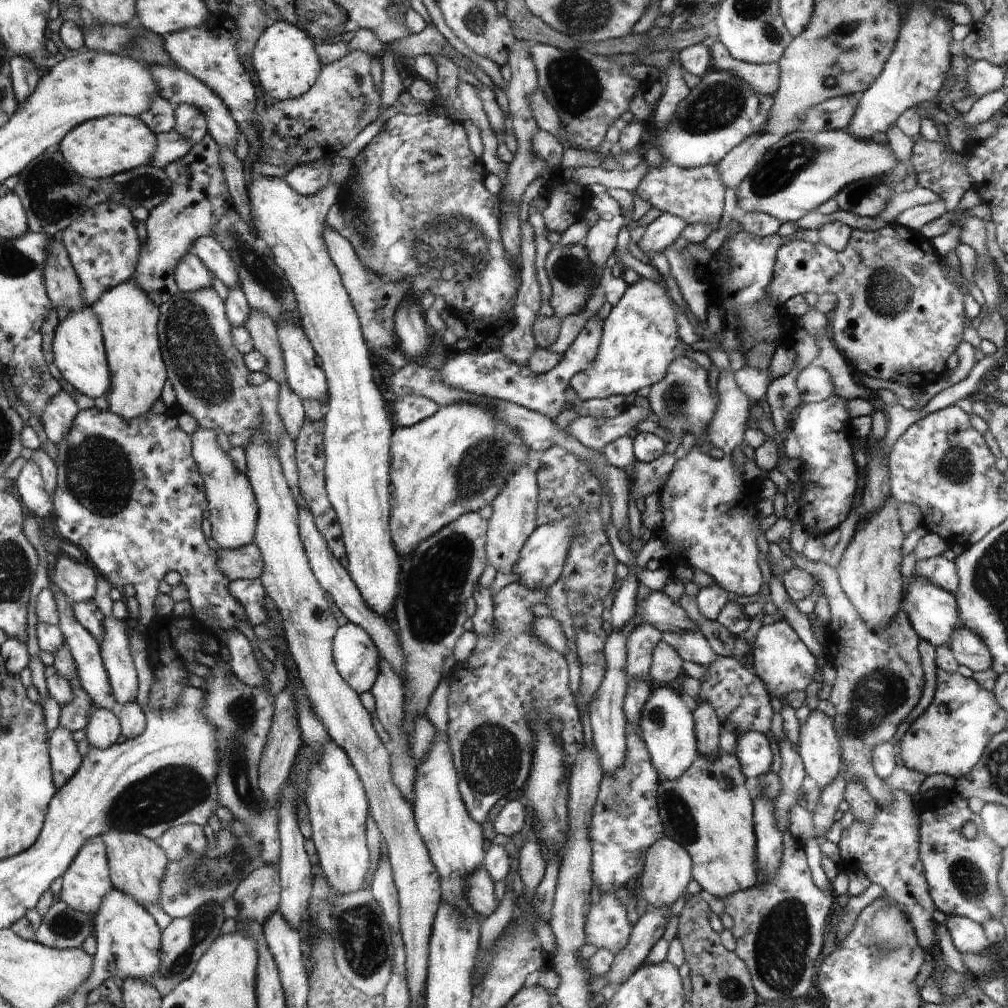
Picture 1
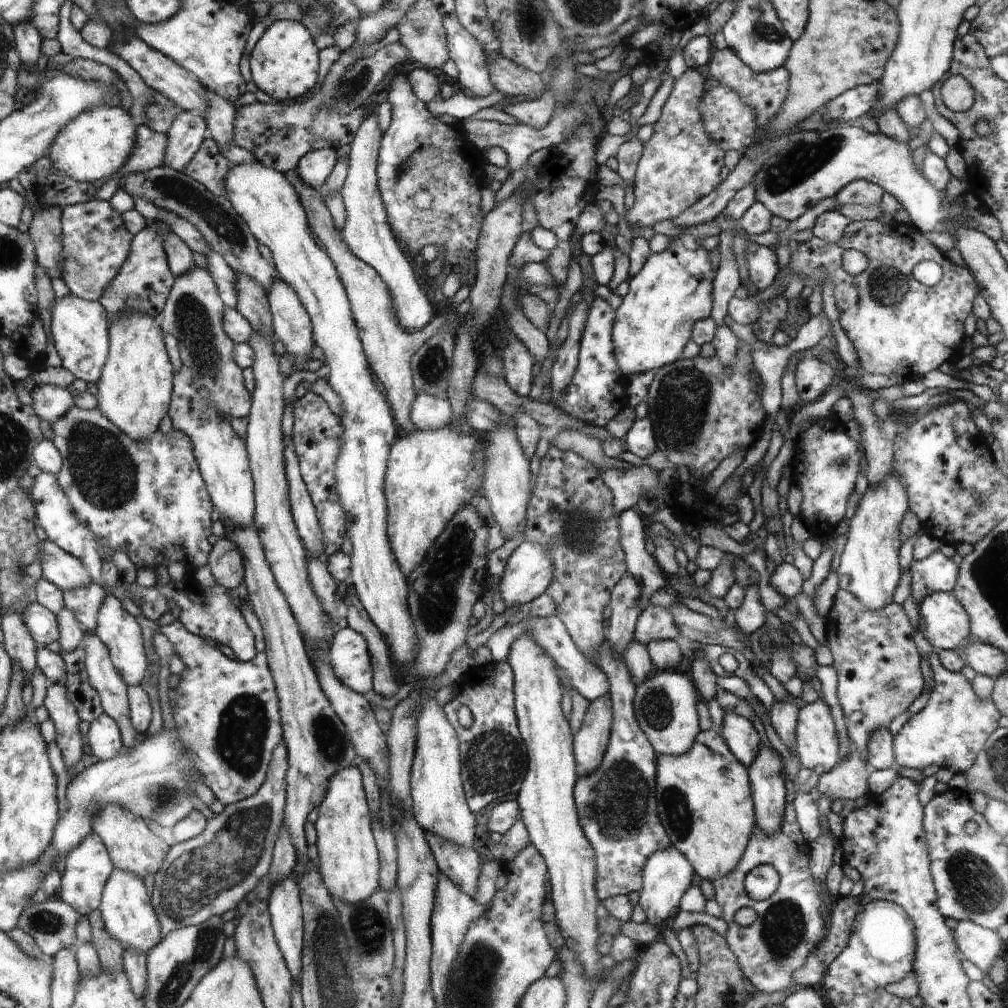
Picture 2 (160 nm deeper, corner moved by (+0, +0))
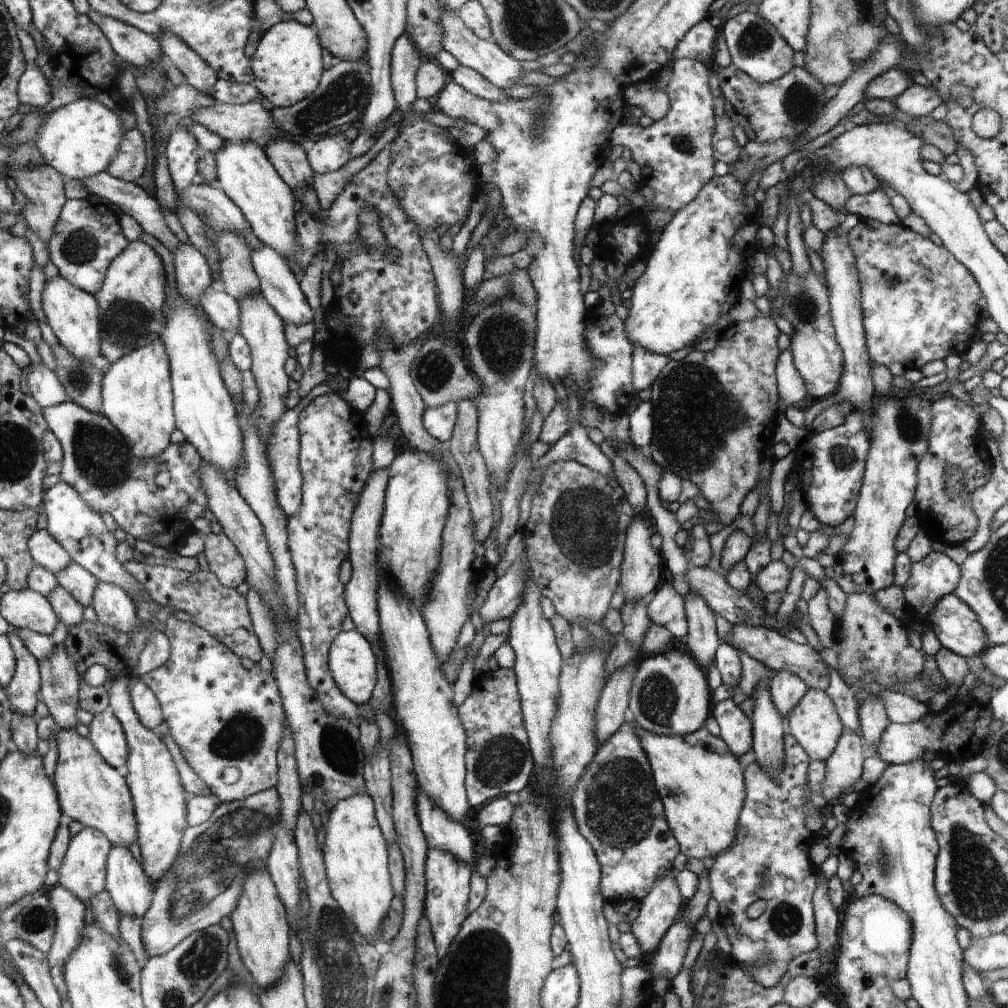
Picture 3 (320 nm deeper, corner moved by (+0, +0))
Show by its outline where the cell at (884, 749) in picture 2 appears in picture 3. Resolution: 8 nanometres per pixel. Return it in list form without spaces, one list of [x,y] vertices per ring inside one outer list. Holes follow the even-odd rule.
[[[870,694],[859,704],[858,714],[863,734],[862,739],[871,744],[875,751],[875,746],[880,742],[880,737],[891,723],[887,717],[886,709],[879,697]]]

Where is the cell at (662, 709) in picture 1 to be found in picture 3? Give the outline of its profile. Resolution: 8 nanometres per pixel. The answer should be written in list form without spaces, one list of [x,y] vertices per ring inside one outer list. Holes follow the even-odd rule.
[[[670,648],[660,654],[644,656],[638,662],[629,700],[638,726],[664,736],[690,735],[710,716],[711,706],[706,674],[688,654]]]

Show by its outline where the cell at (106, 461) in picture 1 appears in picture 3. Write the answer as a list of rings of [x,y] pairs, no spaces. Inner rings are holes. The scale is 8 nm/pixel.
[[[70,400],[42,409],[48,429],[56,435],[62,445],[63,459],[60,472],[62,481],[72,485],[90,507],[99,513],[109,512],[117,526],[126,532],[131,541],[140,538],[155,545],[152,538],[166,530],[176,530],[176,532],[182,530],[185,538],[188,534],[192,534],[188,530],[194,530],[192,526],[194,520],[204,514],[208,504],[207,493],[204,492],[199,477],[201,456],[193,444],[188,441],[183,444],[172,443],[158,459],[140,460],[135,457],[131,445],[107,416],[90,412]]]

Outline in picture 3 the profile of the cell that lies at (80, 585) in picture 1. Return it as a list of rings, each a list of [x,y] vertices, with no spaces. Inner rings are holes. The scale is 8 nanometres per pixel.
[[[37,529],[28,538],[27,545],[35,564],[43,566],[54,574],[72,562],[71,555],[47,529]]]

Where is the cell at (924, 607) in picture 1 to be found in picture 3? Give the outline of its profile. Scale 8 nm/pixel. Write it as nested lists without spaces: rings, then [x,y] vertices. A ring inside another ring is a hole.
[[[954,593],[943,596],[935,604],[927,619],[936,628],[935,633],[941,642],[941,646],[960,656],[966,658],[980,656],[980,654],[985,652],[987,646],[990,646],[987,640],[987,634],[978,620],[977,614]]]

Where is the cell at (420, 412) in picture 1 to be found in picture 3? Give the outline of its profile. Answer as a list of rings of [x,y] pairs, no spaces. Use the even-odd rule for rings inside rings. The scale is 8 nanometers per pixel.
[[[448,403],[441,407],[427,407],[423,425],[439,441],[449,441],[458,420],[458,404]]]

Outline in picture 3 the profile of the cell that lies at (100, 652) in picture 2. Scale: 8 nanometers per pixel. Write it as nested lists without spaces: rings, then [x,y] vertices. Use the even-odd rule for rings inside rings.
[[[92,665],[84,674],[84,680],[93,687],[111,682],[109,690],[110,710],[120,721],[127,740],[128,758],[126,761],[128,774],[127,784],[134,798],[135,819],[138,821],[138,844],[144,872],[148,873],[154,883],[160,883],[173,868],[179,858],[184,831],[188,828],[186,791],[178,768],[157,731],[146,728],[139,719],[138,713],[131,703],[128,681],[130,676],[122,674],[110,680],[103,665]]]

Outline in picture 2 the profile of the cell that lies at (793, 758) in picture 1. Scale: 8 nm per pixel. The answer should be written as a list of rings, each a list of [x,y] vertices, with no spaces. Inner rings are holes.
[[[776,700],[769,711],[771,724],[786,746],[794,750],[799,707],[792,700]]]

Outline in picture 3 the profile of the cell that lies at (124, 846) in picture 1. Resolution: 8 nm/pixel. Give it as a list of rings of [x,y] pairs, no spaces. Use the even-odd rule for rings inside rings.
[[[74,727],[60,729],[55,734],[55,741],[58,758],[52,780],[59,791],[59,803],[63,805],[64,814],[85,827],[100,829],[112,846],[129,847],[138,840],[138,821],[126,778],[103,759],[89,737],[78,736]]]

